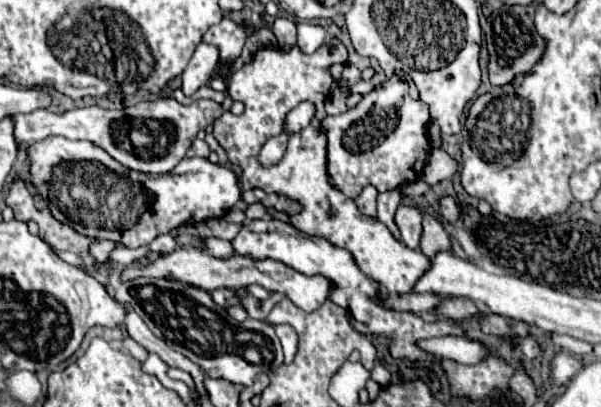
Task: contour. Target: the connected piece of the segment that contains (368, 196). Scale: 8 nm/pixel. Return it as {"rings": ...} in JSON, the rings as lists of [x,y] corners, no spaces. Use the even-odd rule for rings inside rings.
{"rings":[[[366,186],[362,190],[362,194],[354,202],[356,202],[356,206],[360,208],[362,214],[366,214],[370,218],[376,218],[376,196],[378,196],[376,188],[374,186]]]}

